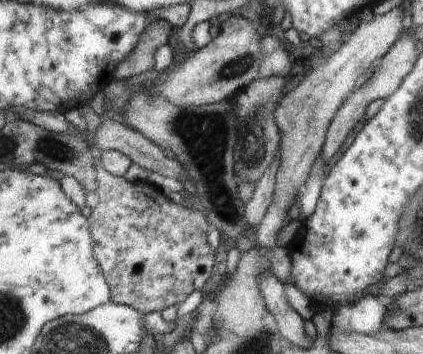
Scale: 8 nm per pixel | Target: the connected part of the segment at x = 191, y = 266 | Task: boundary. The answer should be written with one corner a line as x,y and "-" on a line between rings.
99,166
99,203
91,208
91,233
95,233
95,255
111,289
110,300
131,306
143,315
171,309
207,283
215,251
207,243
209,223
199,211
173,205
149,183
129,183

